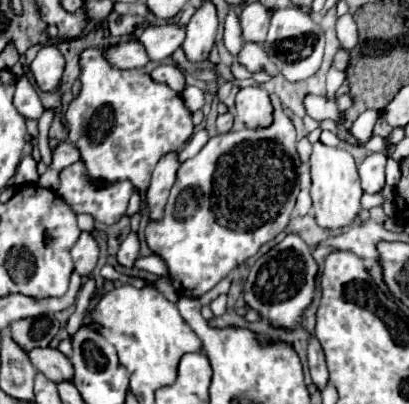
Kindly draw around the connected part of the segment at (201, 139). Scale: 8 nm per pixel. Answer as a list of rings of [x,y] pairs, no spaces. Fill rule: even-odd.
[[[197,130],[197,132],[193,134],[193,138],[187,142],[187,146],[179,152],[179,160],[185,162],[185,160],[193,158],[193,156],[207,144],[207,140],[209,140],[209,132],[207,132],[207,130]]]

